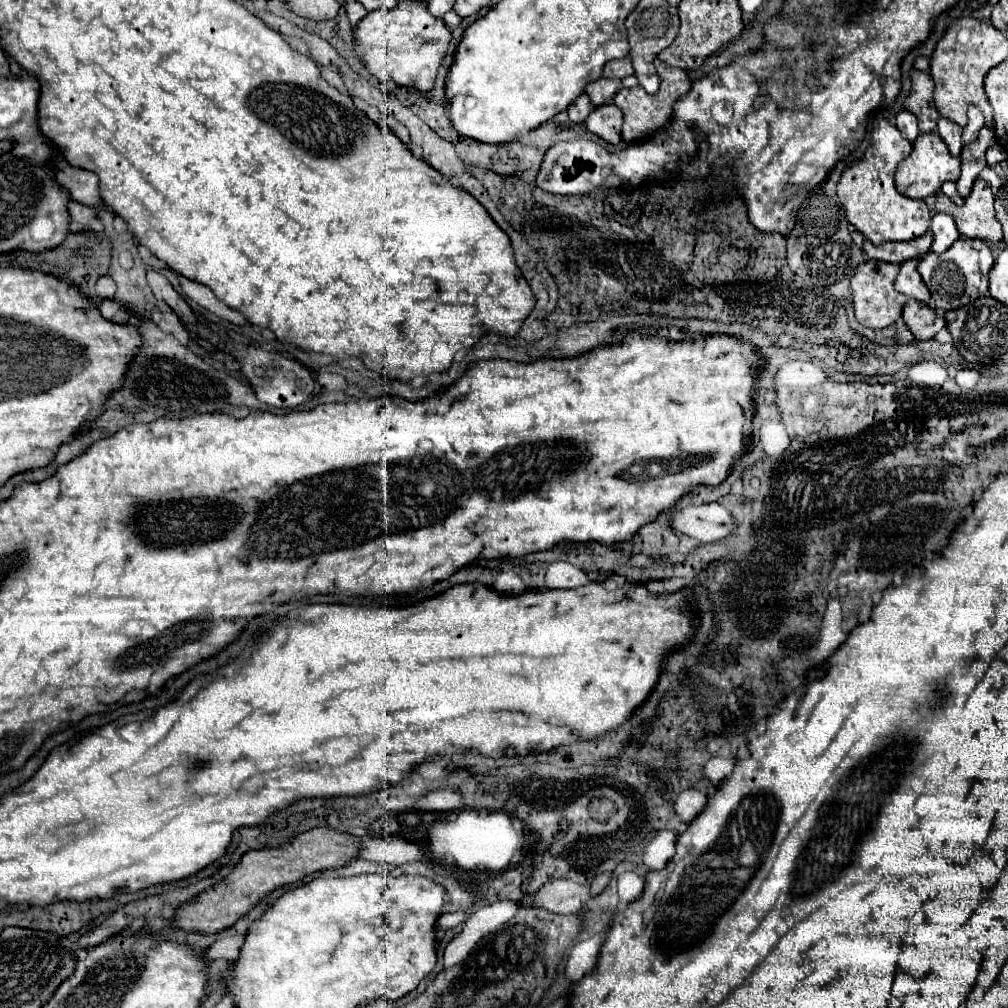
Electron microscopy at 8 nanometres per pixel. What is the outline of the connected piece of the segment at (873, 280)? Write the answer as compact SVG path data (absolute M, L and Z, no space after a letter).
M867 260L859 264L855 270L855 276L851 278L851 292L853 292L853 308L855 308L855 318L859 324L867 328L887 328L897 322L901 316L903 304L907 302L907 296L899 294L893 288L895 276L899 274L901 264L887 264L879 260Z

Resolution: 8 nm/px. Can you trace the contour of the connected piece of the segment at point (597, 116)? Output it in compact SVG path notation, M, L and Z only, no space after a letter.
M605 104L595 108L585 120L587 130L609 144L621 142L621 124L623 124L623 112L615 104Z

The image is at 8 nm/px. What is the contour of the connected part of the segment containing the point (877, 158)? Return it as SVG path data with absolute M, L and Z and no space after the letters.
M879 118L871 130L871 144L865 158L847 168L837 186L837 196L845 210L845 218L853 224L867 240L881 244L887 240L911 240L923 236L929 230L931 212L923 200L901 196L895 190L895 170L911 154L911 142L891 126L885 118Z

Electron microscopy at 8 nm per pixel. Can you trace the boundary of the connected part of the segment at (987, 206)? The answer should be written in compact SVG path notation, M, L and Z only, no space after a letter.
M981 178L975 180L973 190L965 198L963 206L957 206L951 198L937 192L935 210L951 214L961 236L965 236L965 238L979 238L985 242L1001 242L1003 240L1001 224L997 222L995 210L993 210L991 186Z

